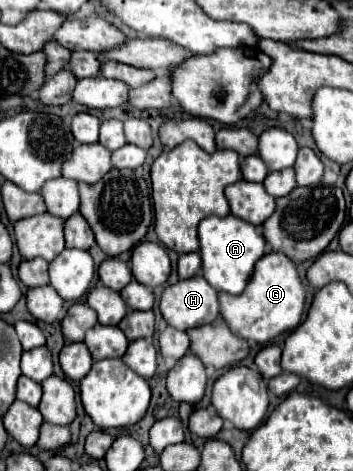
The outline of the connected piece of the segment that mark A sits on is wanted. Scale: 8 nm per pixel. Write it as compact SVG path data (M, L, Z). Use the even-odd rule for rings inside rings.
M232 214L224 218L208 216L198 226L198 238L200 238L200 256L202 256L202 276L218 292L240 294L252 276L256 260L260 260L266 252L266 240L260 234L260 228Z

